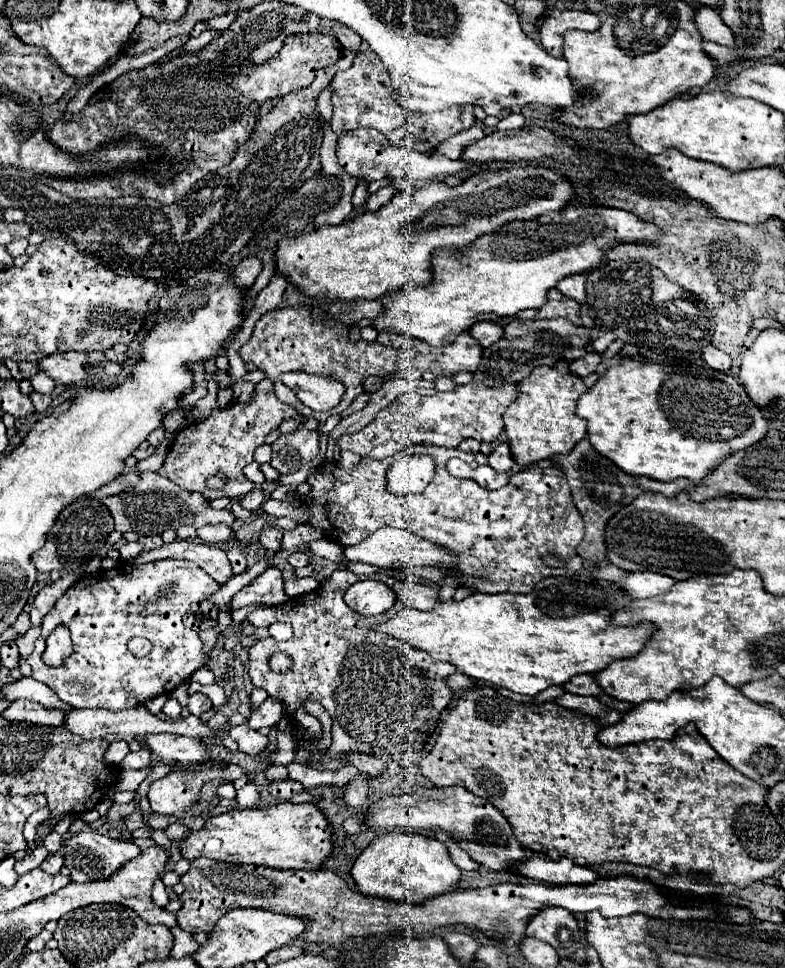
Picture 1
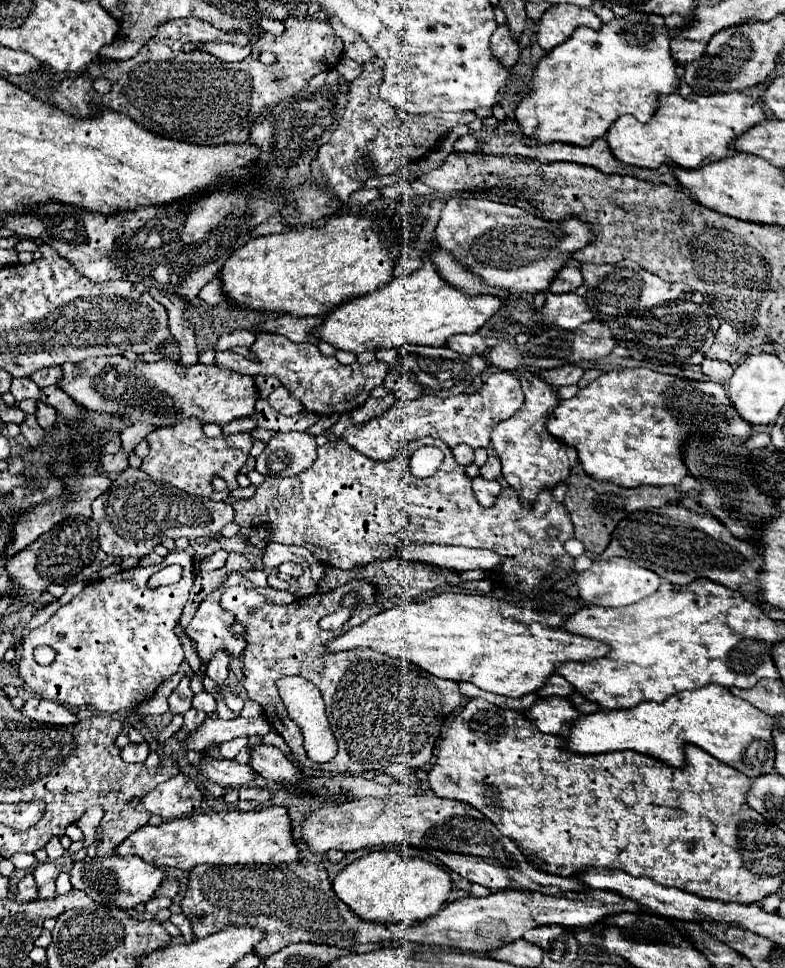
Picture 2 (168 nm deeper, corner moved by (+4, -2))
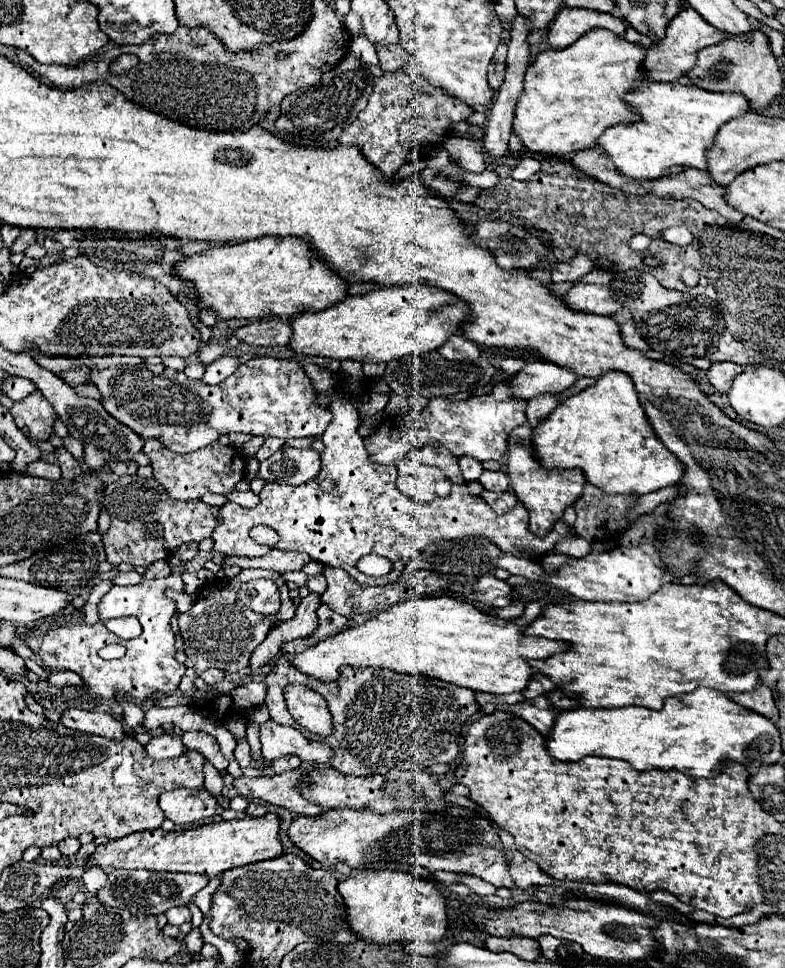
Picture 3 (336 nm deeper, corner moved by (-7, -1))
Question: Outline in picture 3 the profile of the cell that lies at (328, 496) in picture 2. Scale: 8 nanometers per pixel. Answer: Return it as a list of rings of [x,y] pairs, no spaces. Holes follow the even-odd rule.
[[[341,397],[329,407],[333,411],[333,421],[321,437],[325,449],[321,451],[319,475],[299,487],[265,483],[265,487],[259,493],[259,503],[253,509],[245,509],[237,503],[225,503],[219,509],[219,525],[211,535],[211,539],[215,541],[215,551],[237,557],[267,555],[271,547],[259,545],[249,537],[251,527],[265,525],[275,529],[279,535],[279,541],[273,549],[303,551],[317,563],[345,569],[357,583],[363,585],[387,585],[393,583],[401,575],[405,563],[411,557],[419,555],[427,545],[431,545],[431,541],[485,537],[493,541],[503,553],[513,553],[517,557],[541,561],[547,553],[553,551],[559,539],[569,535],[569,529],[559,521],[555,523],[553,531],[547,533],[547,537],[535,537],[529,531],[527,509],[521,503],[515,509],[511,509],[511,513],[493,513],[481,497],[469,493],[467,483],[461,479],[457,459],[451,457],[447,449],[423,447],[413,451],[413,459],[419,459],[425,465],[435,465],[443,469],[445,475],[449,475],[449,479],[453,481],[449,497],[435,499],[431,503],[413,501],[411,497],[399,493],[399,489],[395,487],[395,465],[379,465],[369,459],[365,443],[357,433],[359,413],[355,409],[355,403],[347,397]],[[323,479],[333,479],[337,483],[337,489],[331,493],[321,491],[319,483]],[[371,553],[387,557],[393,563],[393,571],[379,579],[367,577],[361,571],[357,571],[355,563],[363,555]]]

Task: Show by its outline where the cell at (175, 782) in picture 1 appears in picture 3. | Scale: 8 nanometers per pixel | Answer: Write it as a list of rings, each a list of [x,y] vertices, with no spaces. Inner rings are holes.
[[[175,789],[159,797],[159,807],[175,825],[191,825],[213,819],[223,813],[223,807],[207,793],[207,789]]]

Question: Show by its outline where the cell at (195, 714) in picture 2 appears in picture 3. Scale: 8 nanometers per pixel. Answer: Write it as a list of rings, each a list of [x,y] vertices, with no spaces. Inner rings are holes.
[[[205,731],[183,733],[183,745],[187,745],[187,749],[199,751],[217,771],[225,771],[229,767],[229,759],[223,757],[223,753],[219,749],[219,743],[215,741],[215,737],[211,737]]]

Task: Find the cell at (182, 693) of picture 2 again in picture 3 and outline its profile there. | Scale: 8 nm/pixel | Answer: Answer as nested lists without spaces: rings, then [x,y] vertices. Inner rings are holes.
[[[256,569],[241,570],[237,577],[233,579],[215,579],[203,585],[197,601],[193,603],[193,607],[179,615],[179,631],[185,643],[185,667],[187,673],[183,675],[181,683],[179,683],[179,691],[185,695],[193,695],[193,679],[199,677],[205,669],[221,669],[225,673],[235,673],[235,671],[243,671],[249,667],[249,657],[253,653],[253,649],[267,637],[269,629],[281,621],[289,621],[295,615],[295,603],[289,597],[289,589],[283,577],[273,575],[275,571],[266,569],[257,569],[258,578],[277,579],[279,591],[281,591],[281,609],[279,613],[275,613],[275,617],[259,617],[257,613],[246,609],[243,613],[235,613],[235,601],[237,593],[241,586],[249,581],[256,579]],[[268,573],[268,577],[265,577]]]

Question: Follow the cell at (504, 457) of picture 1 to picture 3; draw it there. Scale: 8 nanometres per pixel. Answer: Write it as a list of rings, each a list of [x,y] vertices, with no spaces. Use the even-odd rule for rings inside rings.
[[[485,471],[485,473],[479,477],[479,483],[483,485],[483,489],[495,491],[495,493],[497,493],[497,491],[503,493],[503,491],[509,489],[509,479],[507,479],[507,475],[501,473],[501,471]]]

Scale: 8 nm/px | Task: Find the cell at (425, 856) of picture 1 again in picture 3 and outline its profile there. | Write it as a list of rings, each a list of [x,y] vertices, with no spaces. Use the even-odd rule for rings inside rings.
[[[357,871],[337,885],[345,907],[347,925],[363,941],[375,945],[415,941],[435,943],[445,937],[447,931],[447,905],[445,897],[435,889],[435,883],[419,881],[409,871]]]

